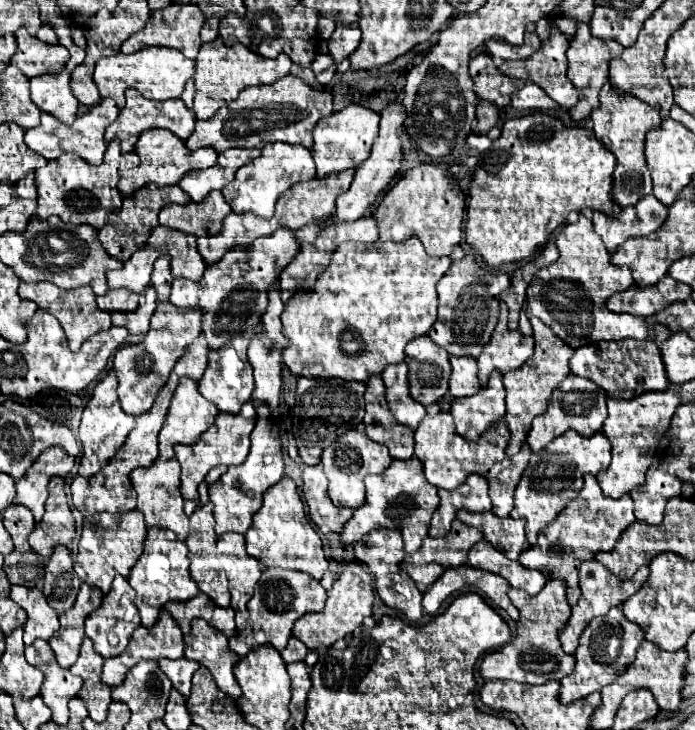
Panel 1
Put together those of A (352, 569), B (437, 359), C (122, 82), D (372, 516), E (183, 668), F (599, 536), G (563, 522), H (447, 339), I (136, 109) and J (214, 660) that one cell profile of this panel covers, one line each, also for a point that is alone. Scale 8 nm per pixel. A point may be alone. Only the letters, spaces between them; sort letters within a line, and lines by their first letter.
A
B
C
D
E
F G
H
I
J

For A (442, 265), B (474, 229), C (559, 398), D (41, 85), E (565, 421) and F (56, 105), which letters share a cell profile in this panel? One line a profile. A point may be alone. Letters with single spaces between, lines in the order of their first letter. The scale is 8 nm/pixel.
A
B
C E
D F

